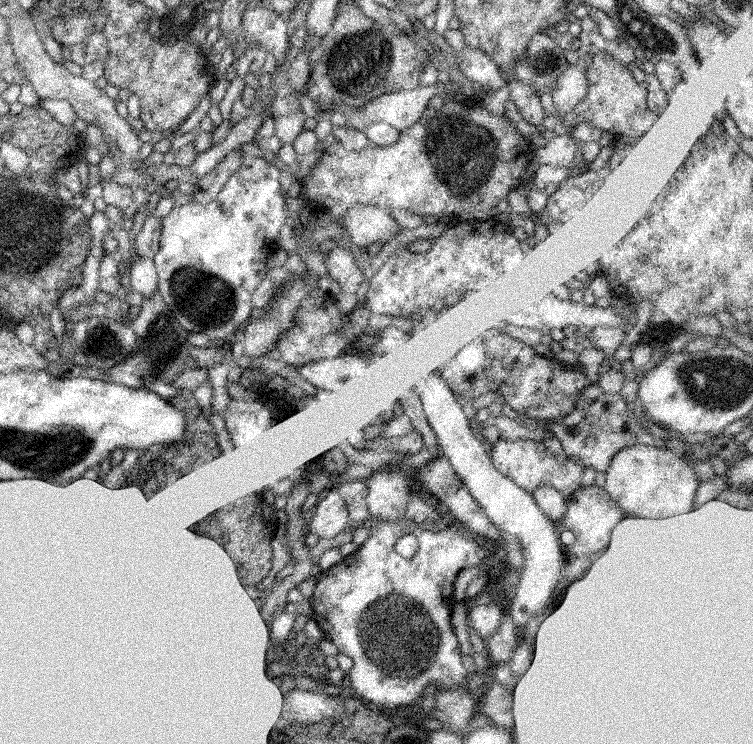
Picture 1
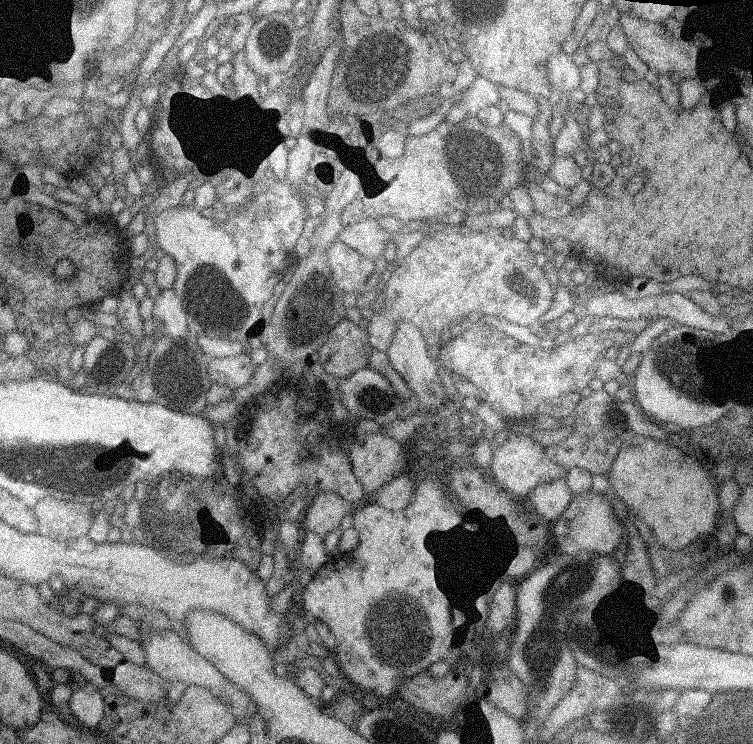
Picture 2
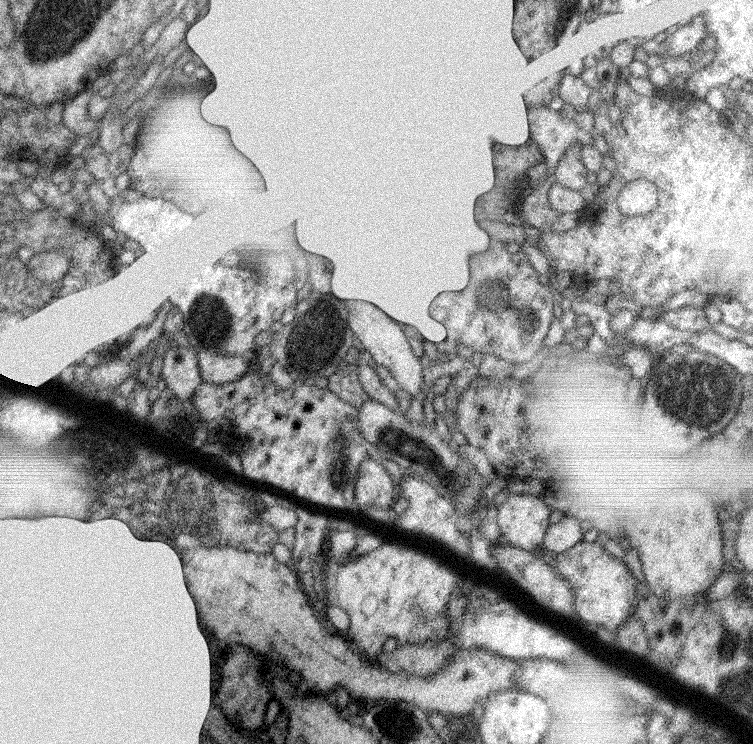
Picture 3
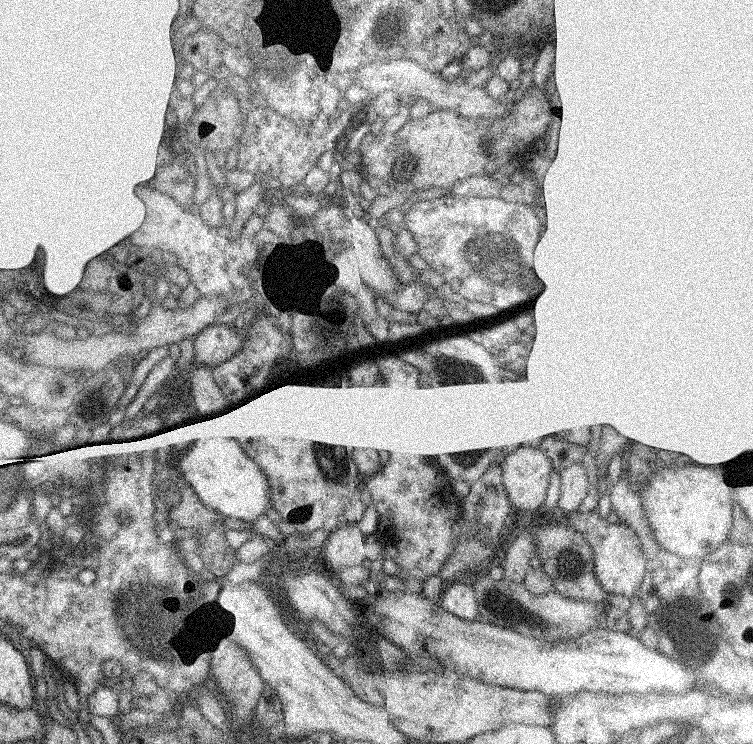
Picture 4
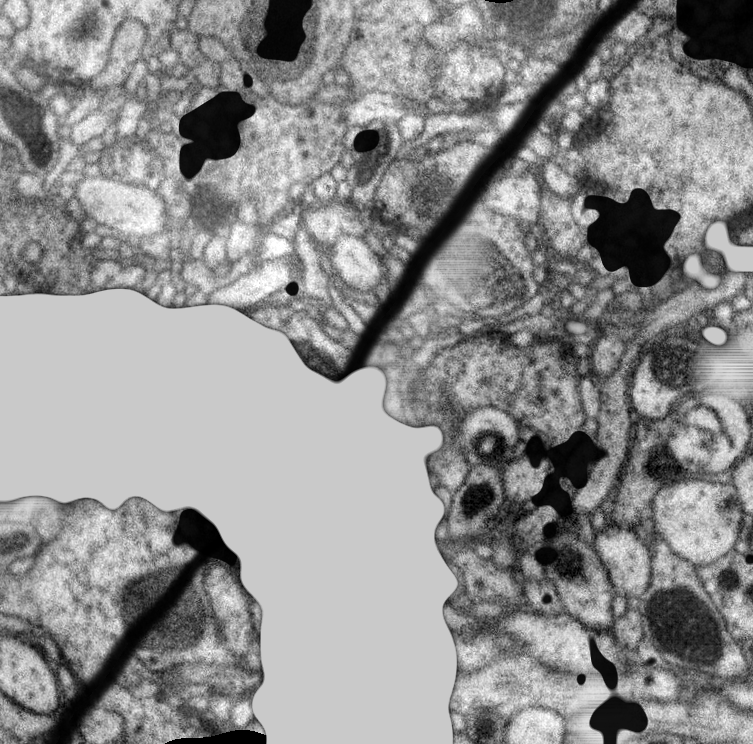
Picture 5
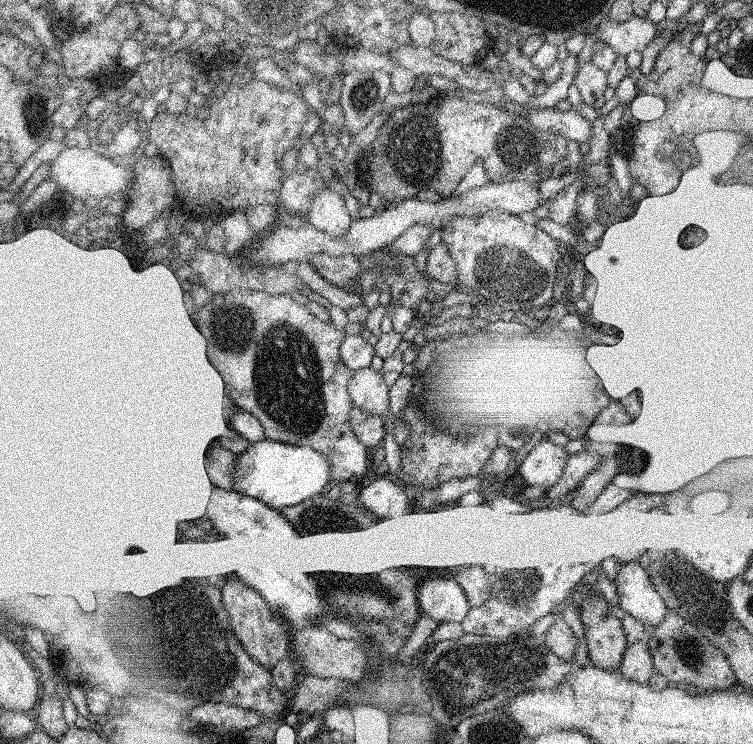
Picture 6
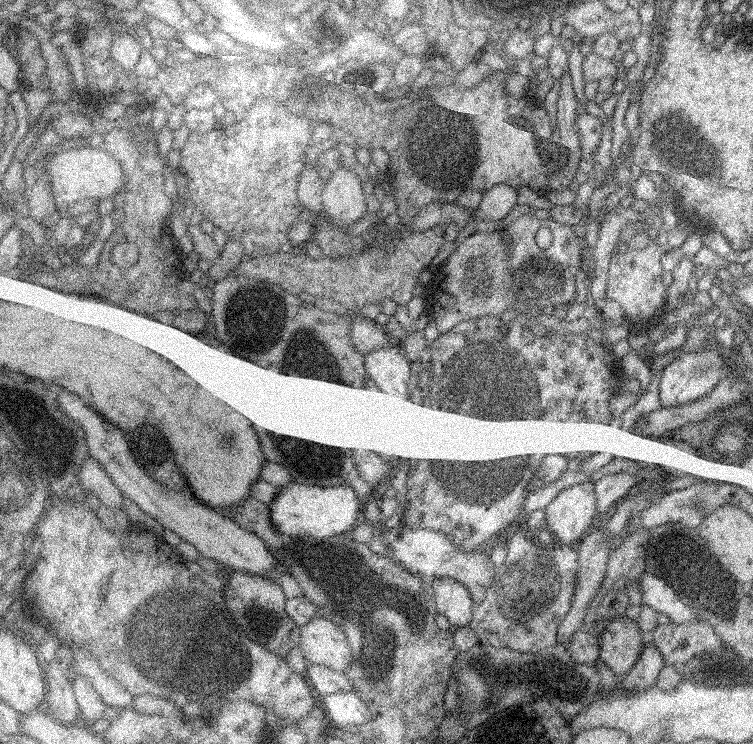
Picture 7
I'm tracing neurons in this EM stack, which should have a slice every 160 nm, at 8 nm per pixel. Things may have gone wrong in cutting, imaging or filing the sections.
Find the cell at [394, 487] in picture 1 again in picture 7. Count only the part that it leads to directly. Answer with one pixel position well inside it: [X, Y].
[388, 369]

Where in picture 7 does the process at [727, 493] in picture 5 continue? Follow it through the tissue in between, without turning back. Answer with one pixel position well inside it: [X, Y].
[742, 544]

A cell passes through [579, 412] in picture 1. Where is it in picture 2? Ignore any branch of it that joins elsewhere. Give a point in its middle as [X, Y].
[597, 437]

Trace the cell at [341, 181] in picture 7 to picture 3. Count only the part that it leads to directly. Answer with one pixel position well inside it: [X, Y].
[380, 335]

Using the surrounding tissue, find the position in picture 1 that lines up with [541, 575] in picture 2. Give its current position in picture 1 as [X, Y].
[549, 584]

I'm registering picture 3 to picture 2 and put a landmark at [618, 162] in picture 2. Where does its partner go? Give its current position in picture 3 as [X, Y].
[621, 178]

